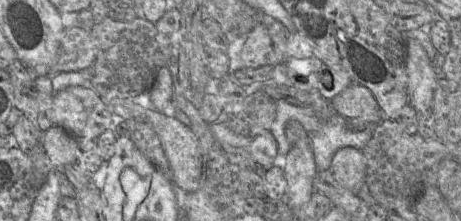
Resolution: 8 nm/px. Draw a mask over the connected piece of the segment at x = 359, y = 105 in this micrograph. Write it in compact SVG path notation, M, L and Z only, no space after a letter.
M358 83L350 84L331 102L336 114L344 119L360 119L379 124L385 117L373 94Z

